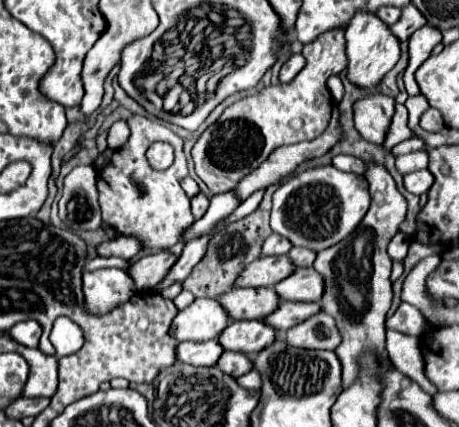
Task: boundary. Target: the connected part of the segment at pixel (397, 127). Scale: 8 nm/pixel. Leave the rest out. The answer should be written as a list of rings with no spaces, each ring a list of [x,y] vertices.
[[[395,105],[395,115],[393,115],[393,123],[391,123],[391,131],[387,133],[387,143],[385,149],[391,151],[395,145],[399,145],[401,141],[407,141],[411,137],[417,137],[411,129],[409,129],[409,113],[405,105]]]

